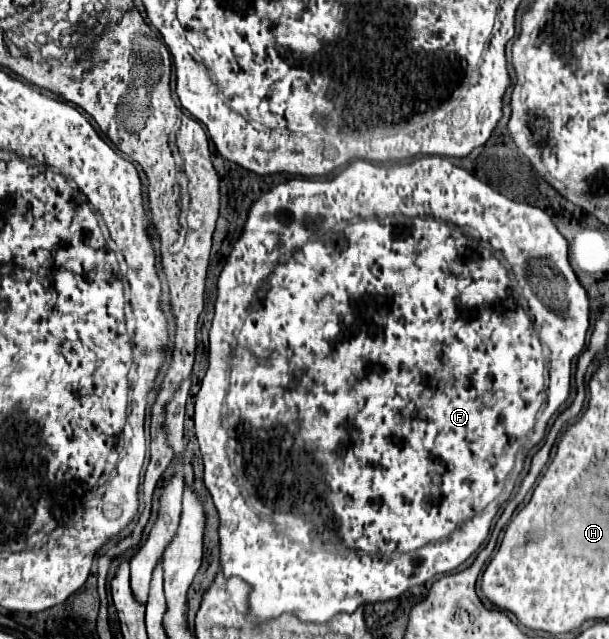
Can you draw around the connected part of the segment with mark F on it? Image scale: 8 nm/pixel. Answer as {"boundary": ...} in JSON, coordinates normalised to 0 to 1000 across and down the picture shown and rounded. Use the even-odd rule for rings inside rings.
{"boundary":[[[719,243],[690,246],[667,258],[614,258],[604,252],[581,252],[539,283],[479,280],[460,286],[414,321],[404,349],[407,358],[401,358],[397,371],[388,377],[358,437],[361,471],[355,471],[355,493],[343,516],[343,571],[322,618],[319,662],[335,718],[335,756],[361,803],[365,897],[371,903],[391,900],[414,915],[407,966],[427,975],[479,956],[496,972],[535,975],[552,959],[581,959],[591,947],[647,937],[677,915],[696,915],[716,900],[739,897],[778,862],[785,862],[803,839],[808,815],[823,790],[837,781],[867,707],[893,684],[893,671],[906,646],[933,624],[936,574],[939,562],[949,559],[962,540],[969,477],[959,449],[933,412],[933,377],[887,324],[831,311],[765,264],[755,264],[732,246]],[[749,352],[785,377],[752,377],[755,365]],[[900,568],[906,568],[906,631],[897,618]],[[414,712],[420,712],[414,725],[417,740],[420,731],[427,740],[417,753],[404,746],[404,734],[397,728],[388,728],[391,718]]]}

